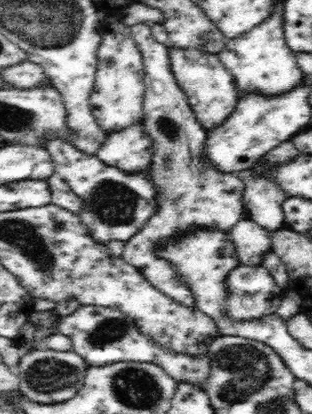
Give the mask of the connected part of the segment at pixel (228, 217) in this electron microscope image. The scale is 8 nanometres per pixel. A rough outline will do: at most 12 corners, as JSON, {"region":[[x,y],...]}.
{"region":[[131,25],[157,208],[121,258],[163,294],[193,291],[155,253],[193,228],[244,218],[244,182],[201,160],[208,132],[169,46]]}

